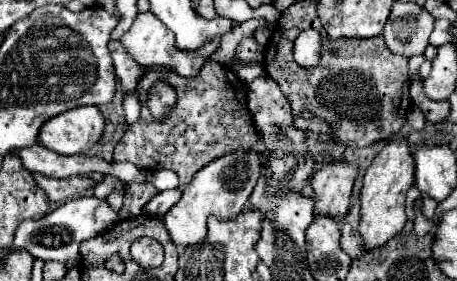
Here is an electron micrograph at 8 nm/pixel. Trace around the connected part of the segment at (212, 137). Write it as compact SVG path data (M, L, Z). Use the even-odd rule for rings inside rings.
M205 63L197 77L181 77L171 71L145 75L137 85L137 93L141 99L141 115L119 139L113 161L129 161L147 171L171 169L179 175L179 183L187 185L213 159L235 149L249 149L259 139L253 123L247 121L247 85L229 67L219 63ZM157 81L169 83L177 93L177 103L163 121L153 119L147 109L149 89Z

